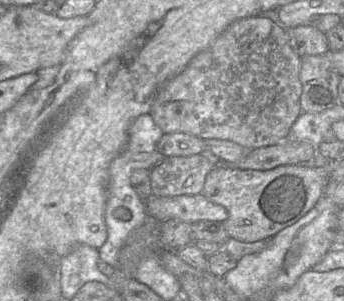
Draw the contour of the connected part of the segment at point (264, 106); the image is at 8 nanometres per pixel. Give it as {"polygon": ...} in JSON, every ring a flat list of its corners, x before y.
{"polygon":[[263,16,238,19,180,74,158,89,149,114,164,134,187,133,204,140,229,140,249,150,276,145,288,139,292,125,303,112,300,63,301,57,288,43,286,28]]}

